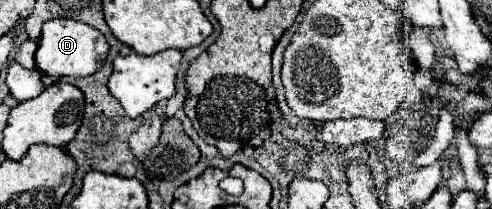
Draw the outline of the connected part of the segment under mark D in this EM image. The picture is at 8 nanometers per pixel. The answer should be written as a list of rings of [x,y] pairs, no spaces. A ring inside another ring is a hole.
[[[54,18],[42,26],[40,48],[36,50],[36,68],[50,76],[90,76],[102,68],[108,52],[110,44],[90,24],[70,18]]]

